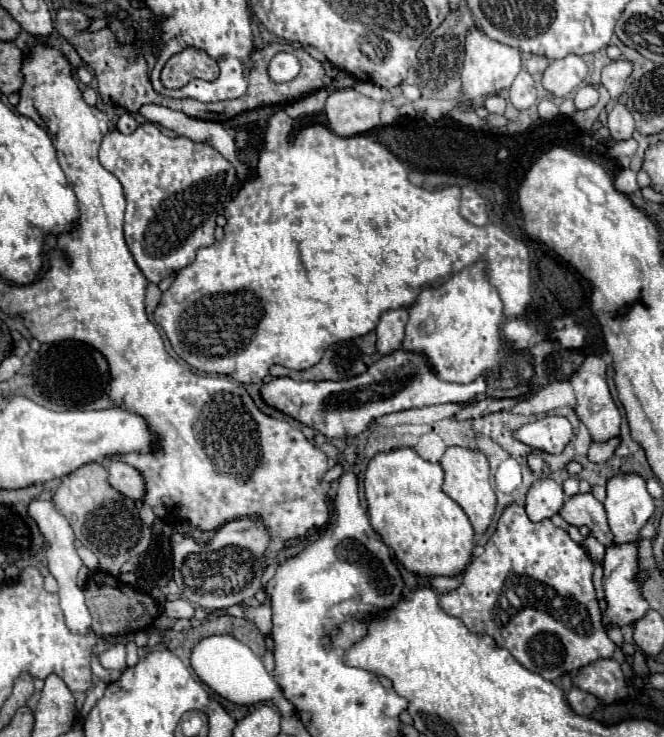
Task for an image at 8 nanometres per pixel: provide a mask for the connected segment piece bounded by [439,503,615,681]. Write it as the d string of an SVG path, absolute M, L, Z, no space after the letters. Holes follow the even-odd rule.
M509 505L499 521L497 529L491 535L491 539L485 545L485 553L473 559L473 563L465 569L461 587L445 593L439 597L439 605L445 613L451 617L457 617L465 623L465 627L477 635L477 629L481 633L487 633L495 639L495 643L509 653L529 671L553 681L565 673L579 671L581 667L595 663L599 659L607 659L615 651L615 643L607 637L607 631L601 625L601 611L593 587L593 561L589 553L575 543L567 531L555 527L551 519L543 519L533 523L525 509L521 505ZM509 579L513 579L513 591L525 591L525 587L531 587L531 599L525 609L521 609L511 621L509 621Z

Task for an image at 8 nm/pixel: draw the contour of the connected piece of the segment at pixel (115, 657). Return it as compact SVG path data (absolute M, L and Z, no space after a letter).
M115 645L115 649L109 649L101 655L101 663L105 669L125 669L125 647Z

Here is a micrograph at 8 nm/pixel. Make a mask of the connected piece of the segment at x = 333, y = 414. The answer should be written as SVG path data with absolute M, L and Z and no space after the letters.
M395 351L373 363L363 375L345 381L293 381L289 377L273 377L261 387L263 401L297 419L299 423L317 429L329 439L355 437L367 429L375 419L397 413L403 409L439 405L439 403L467 403L475 397L483 397L485 391L465 391L459 383L439 381L427 367L421 355L407 355Z

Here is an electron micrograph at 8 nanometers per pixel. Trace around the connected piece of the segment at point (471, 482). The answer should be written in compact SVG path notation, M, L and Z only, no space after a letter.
M447 447L447 451L441 457L441 467L445 471L445 483L443 483L443 491L461 505L461 509L467 513L475 533L485 533L489 523L493 521L495 515L495 491L491 489L489 483L489 461L487 457L477 451L477 449L467 449L467 447Z

